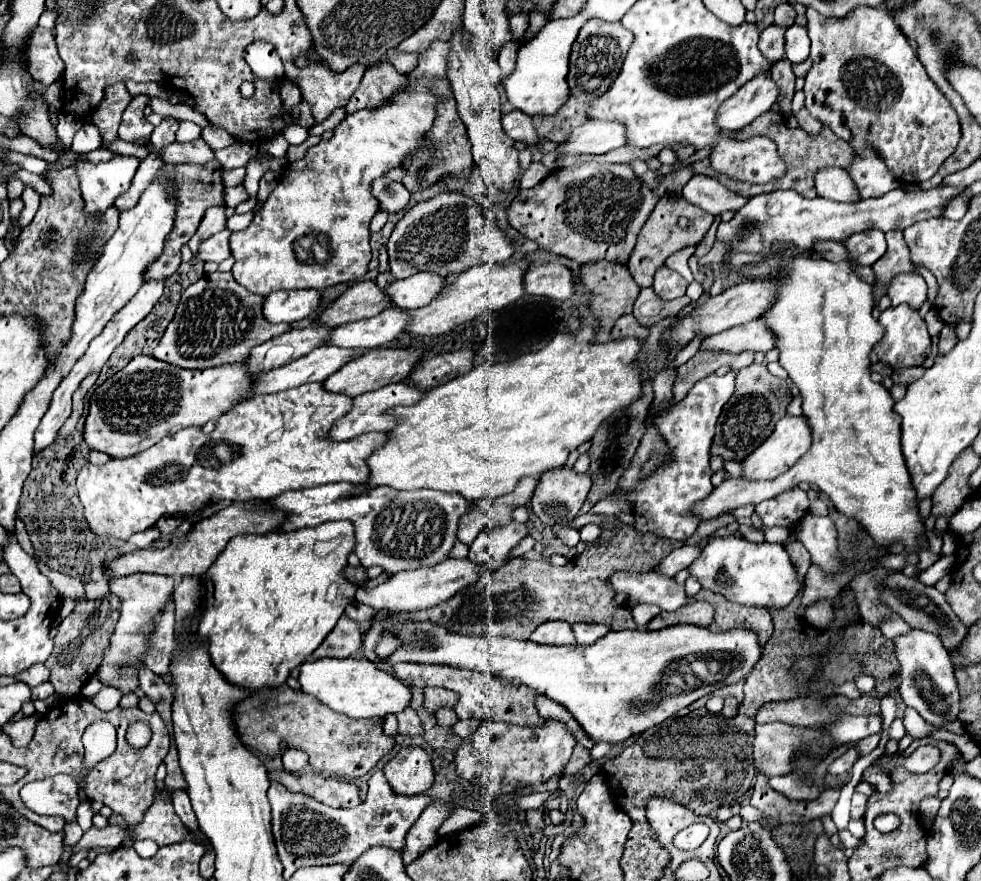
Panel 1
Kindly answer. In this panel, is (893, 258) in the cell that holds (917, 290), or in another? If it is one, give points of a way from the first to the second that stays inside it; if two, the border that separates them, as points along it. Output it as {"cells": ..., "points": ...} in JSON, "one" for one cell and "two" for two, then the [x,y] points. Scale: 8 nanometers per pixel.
{"cells":"two","points":[[895,276],[897,274],[902,274],[905,272],[912,272]]}

